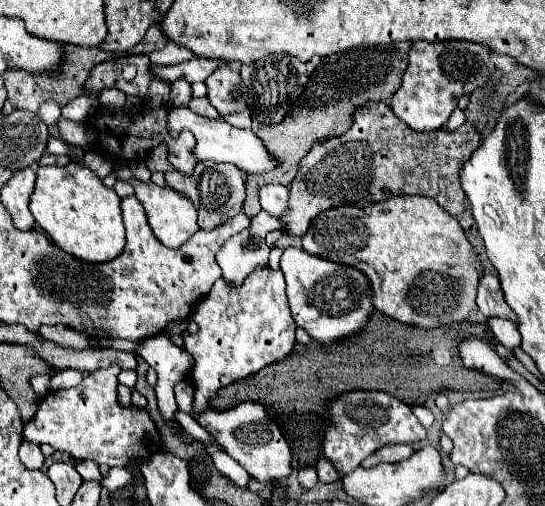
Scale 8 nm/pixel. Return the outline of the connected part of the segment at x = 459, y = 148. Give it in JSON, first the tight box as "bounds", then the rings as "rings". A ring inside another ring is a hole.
{"bounds":[281,103,481,237],"rings":[[[367,103],[363,109],[355,111],[355,123],[345,135],[317,143],[317,147],[313,147],[305,155],[305,159],[301,159],[297,177],[289,185],[291,189],[289,213],[281,215],[281,221],[285,221],[289,235],[301,237],[305,235],[305,231],[309,229],[309,223],[317,215],[333,207],[355,205],[363,209],[365,205],[381,203],[395,195],[433,197],[449,215],[459,217],[465,213],[465,193],[459,183],[459,171],[461,171],[461,165],[469,159],[469,155],[479,147],[479,143],[481,143],[481,133],[473,123],[465,123],[455,131],[435,129],[435,131],[423,133],[423,131],[413,131],[409,125],[401,123],[401,119],[393,115],[387,103]]]}

